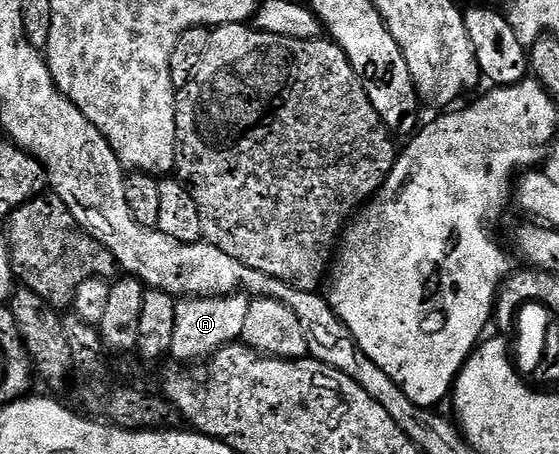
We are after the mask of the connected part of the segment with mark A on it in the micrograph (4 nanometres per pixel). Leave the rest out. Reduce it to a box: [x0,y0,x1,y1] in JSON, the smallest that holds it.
[170,292,249,362]

